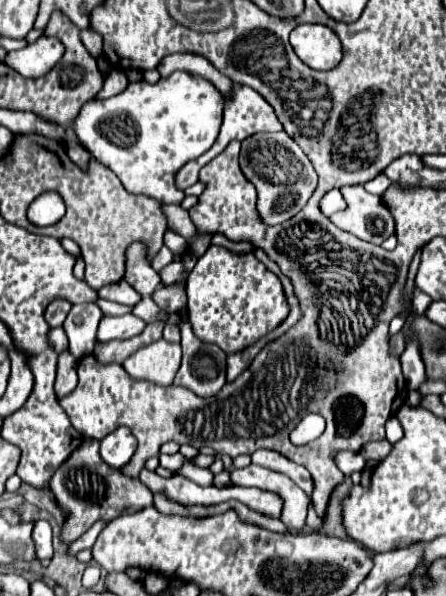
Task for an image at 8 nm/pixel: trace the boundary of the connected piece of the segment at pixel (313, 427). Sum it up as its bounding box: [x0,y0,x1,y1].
[291,414,325,444]

